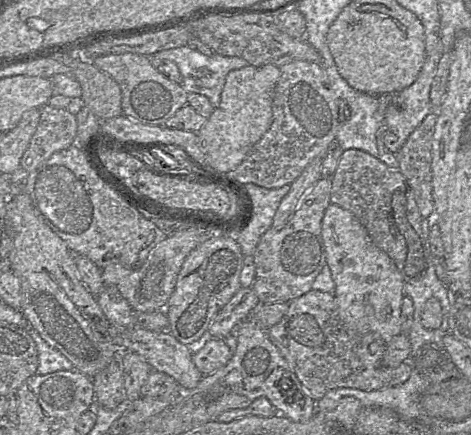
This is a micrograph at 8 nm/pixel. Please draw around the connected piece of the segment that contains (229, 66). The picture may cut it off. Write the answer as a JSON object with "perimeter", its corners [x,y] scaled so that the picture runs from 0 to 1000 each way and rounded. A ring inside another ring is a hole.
{"perimeter":[[[397,106],[340,117],[312,131],[369,143],[386,177],[384,200],[397,214],[439,223],[454,251],[467,239],[484,168],[529,149],[522,138],[507,131],[482,131],[456,122],[437,129]],[[420,179],[429,186],[414,189]]]}

